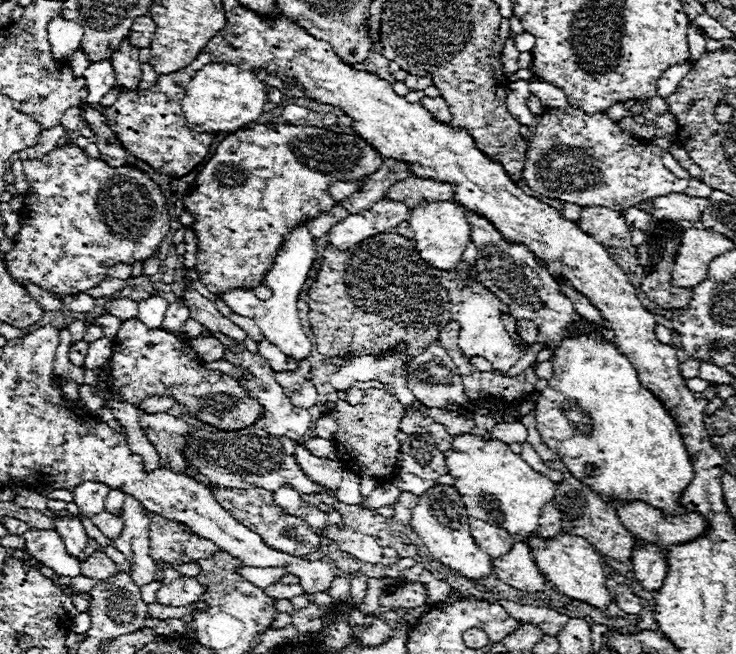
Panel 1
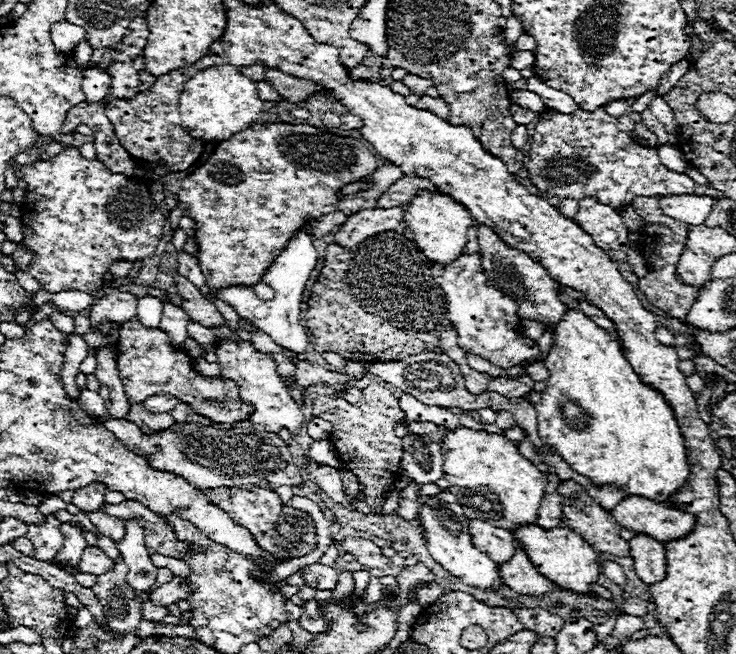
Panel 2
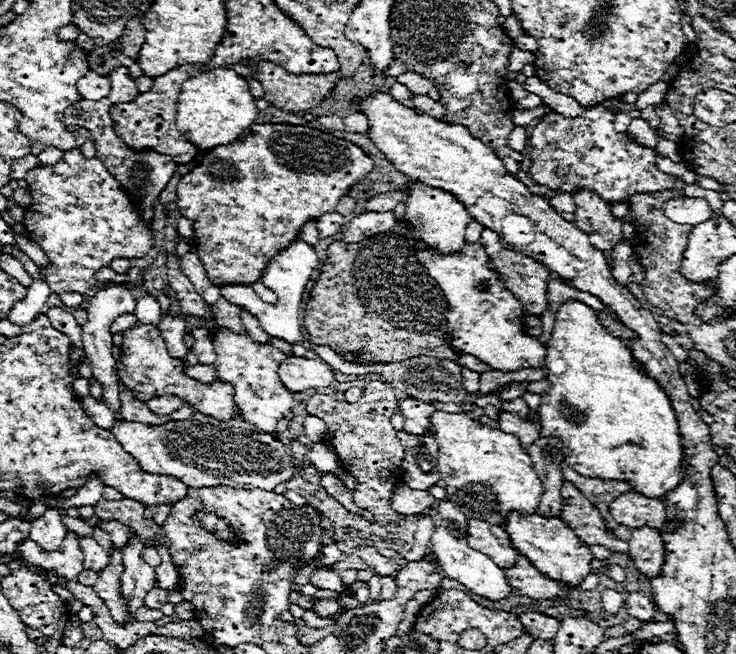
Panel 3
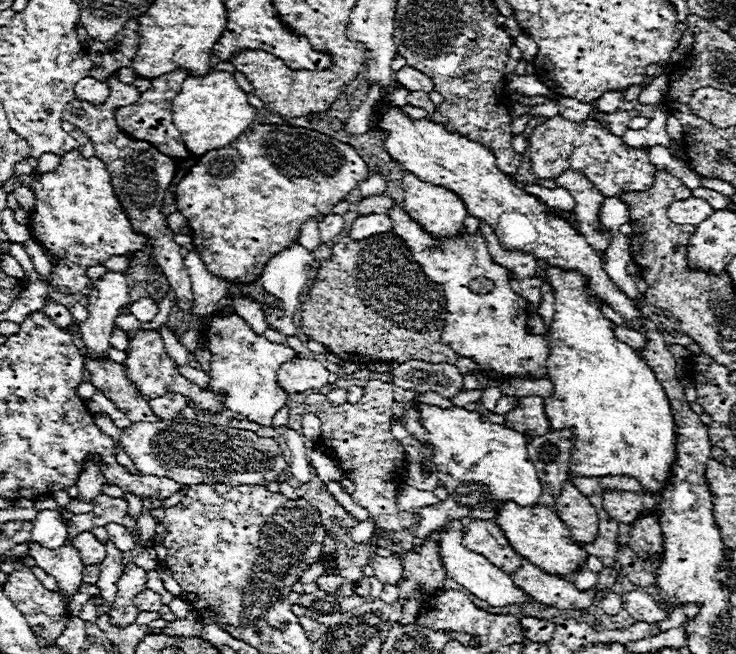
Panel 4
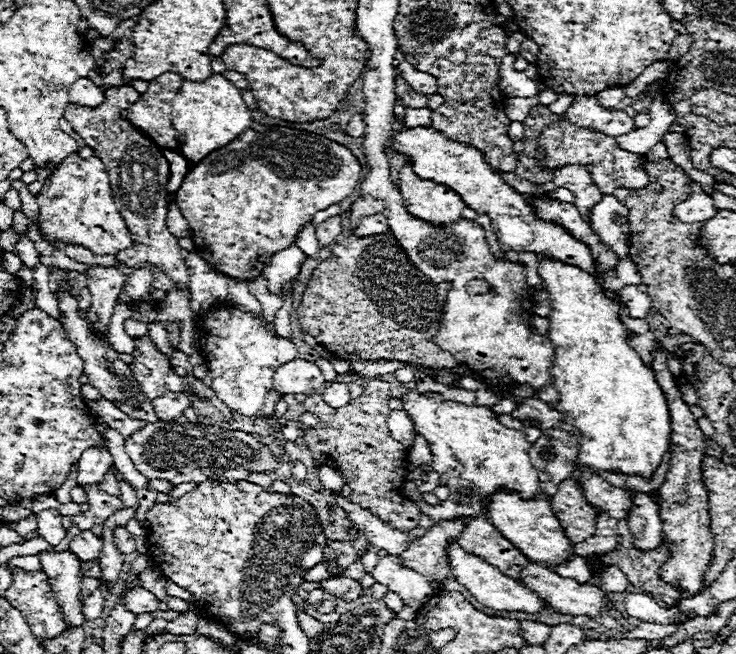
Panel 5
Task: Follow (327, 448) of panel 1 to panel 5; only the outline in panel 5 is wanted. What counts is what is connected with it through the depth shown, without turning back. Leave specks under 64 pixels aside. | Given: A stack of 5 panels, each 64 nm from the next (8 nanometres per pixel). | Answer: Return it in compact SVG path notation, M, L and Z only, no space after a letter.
M316 462L316 468L318 468L318 478L322 482L322 486L330 492L342 492L342 486L344 486L344 480L342 480L342 474L328 462Z

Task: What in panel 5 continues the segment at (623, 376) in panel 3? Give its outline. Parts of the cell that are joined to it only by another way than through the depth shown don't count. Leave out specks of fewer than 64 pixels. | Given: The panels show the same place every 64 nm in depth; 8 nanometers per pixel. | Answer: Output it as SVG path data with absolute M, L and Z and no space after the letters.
M532 196L526 198L538 218L544 222L556 222L558 226L564 226L570 234L576 236L576 240L584 242L592 258L596 262L596 276L584 272L578 266L564 264L560 260L550 260L546 256L540 258L538 262L538 276L544 280L544 290L550 294L550 306L552 314L548 316L550 328L548 328L548 338L554 346L556 358L552 364L552 384L560 392L560 402L552 408L558 412L566 414L564 422L580 428L582 432L582 442L580 442L580 454L578 454L578 468L590 466L596 472L604 470L614 470L622 474L638 474L638 476L650 476L662 462L662 456L668 448L670 442L670 414L668 414L668 404L666 398L654 378L652 368L648 368L638 352L628 344L628 340L634 336L632 330L628 330L622 320L620 320L620 304L618 300L612 300L606 296L608 292L618 294L624 286L638 286L640 284L640 274L636 270L636 264L626 258L618 258L594 232L592 226L584 220L584 216L578 212L574 204L552 200L550 196Z

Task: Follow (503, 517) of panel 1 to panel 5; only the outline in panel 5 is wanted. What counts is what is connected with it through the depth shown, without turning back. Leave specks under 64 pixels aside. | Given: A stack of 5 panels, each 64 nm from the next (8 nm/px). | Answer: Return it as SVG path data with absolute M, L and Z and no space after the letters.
M410 392L402 398L402 402L402 410L412 418L416 432L420 432L430 444L432 468L446 476L450 488L450 498L446 502L430 506L422 500L414 482L406 480L402 491L416 502L422 514L436 522L474 514L484 516L484 500L498 488L516 490L522 498L532 498L538 494L540 480L536 468L530 464L530 442L526 440L526 434L522 430L502 426L490 406L458 404L444 400L438 392Z

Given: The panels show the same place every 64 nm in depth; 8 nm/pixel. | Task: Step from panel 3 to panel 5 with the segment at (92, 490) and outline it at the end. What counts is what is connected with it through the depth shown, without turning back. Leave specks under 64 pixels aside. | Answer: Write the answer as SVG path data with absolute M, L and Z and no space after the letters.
M92 446L82 452L80 462L78 462L78 484L98 484L104 474L112 468L112 456L108 448L98 448Z

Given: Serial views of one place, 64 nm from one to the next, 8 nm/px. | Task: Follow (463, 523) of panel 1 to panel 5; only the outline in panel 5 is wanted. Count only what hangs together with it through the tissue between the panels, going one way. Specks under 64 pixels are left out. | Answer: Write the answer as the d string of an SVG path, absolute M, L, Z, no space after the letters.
M452 542L452 546L448 546L448 556L450 556L450 566L452 566L452 578L456 578L464 588L468 588L476 600L484 606L488 606L490 610L506 610L506 612L526 612L526 614L538 614L540 610L548 608L548 604L530 588L522 586L520 582L512 580L510 576L500 574L500 570L496 570L494 566L490 566L488 562L484 562L482 558L474 558L472 554L464 552L458 542Z

